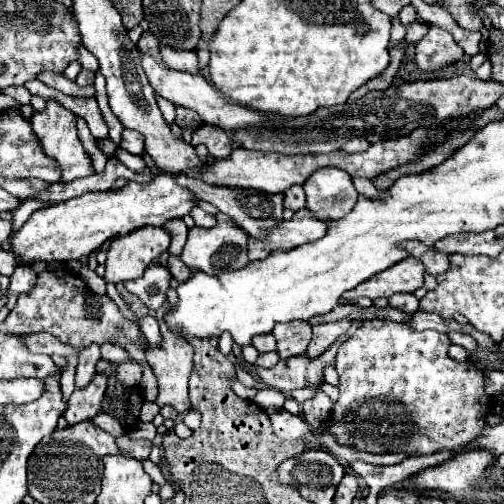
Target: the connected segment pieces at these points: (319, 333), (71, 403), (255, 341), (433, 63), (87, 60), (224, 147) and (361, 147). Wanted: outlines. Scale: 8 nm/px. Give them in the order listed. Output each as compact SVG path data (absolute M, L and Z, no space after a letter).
M340 320L340 322L326 322L326 324L316 324L314 326L314 334L312 334L312 342L306 350L308 358L318 358L332 342L336 342L348 328L350 328L352 320Z
M98 372L86 388L78 388L72 392L72 396L68 400L68 410L64 412L64 418L68 424L78 424L78 422L90 420L92 416L96 416L102 410L106 382L108 382L108 376Z
M260 334L260 338L252 338L252 346L258 352L272 352L276 350L276 340L272 334Z
M430 26L428 34L416 44L416 66L422 72L436 72L462 60L464 50L454 42L452 34Z
M80 48L80 64L82 64L82 68L86 68L94 74L98 72L98 60L86 48Z
M204 124L202 128L198 128L194 132L194 136L192 136L192 144L194 146L204 144L214 158L228 158L232 154L232 140L230 140L230 136L224 130L216 128L216 126Z
M352 138L352 140L348 140L346 144L344 144L344 152L348 152L348 154L356 154L356 152L364 152L364 150L368 150L368 146L370 146L370 142L366 140L366 138Z

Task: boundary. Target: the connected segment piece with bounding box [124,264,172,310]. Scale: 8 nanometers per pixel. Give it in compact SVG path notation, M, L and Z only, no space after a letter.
M160 264L148 266L144 274L136 280L124 282L126 290L142 300L142 304L150 310L158 310L166 302L166 290L170 286L170 272Z

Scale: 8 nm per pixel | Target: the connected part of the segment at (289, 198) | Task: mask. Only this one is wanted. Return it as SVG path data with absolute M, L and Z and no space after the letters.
M290 186L290 190L284 192L284 208L298 212L304 206L306 206L306 196L304 196L302 186Z

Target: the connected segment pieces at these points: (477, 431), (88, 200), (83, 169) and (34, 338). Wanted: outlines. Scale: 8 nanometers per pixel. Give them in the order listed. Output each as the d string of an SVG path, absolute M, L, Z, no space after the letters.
M364 320L362 326L338 348L336 370L340 374L340 400L332 408L326 430L340 444L354 444L360 452L384 454L406 452L408 456L432 454L438 450L456 450L476 440L486 428L486 412L492 398L484 394L484 374L470 362L458 364L448 356L450 338L428 330L416 332L406 322Z
M158 174L152 182L148 184L138 184L138 182L128 182L124 188L120 190L108 190L108 192L92 192L92 194L84 194L80 198L70 198L68 202L60 202L52 208L44 208L44 210L36 210L26 224L12 234L12 252L18 258L18 264L22 266L30 266L38 260L42 262L68 262L68 260L80 260L82 256L92 254L94 250L98 250L106 240L116 238L116 236L124 236L132 230L138 230L142 226L162 226L166 220L172 218L182 218L186 216L196 204L196 196L178 186L174 182L174 178L170 174Z
M48 100L46 104L48 104L48 106L46 106L44 112L34 112L32 118L30 118L32 132L34 132L34 136L40 140L44 154L50 156L50 158L54 158L54 160L60 164L62 180L64 180L64 182L70 182L70 180L74 180L74 178L82 178L82 176L94 174L92 160L90 160L90 156L86 154L86 150L82 148L82 144L80 144L80 140L78 140L78 134L76 134L76 116L74 116L70 110L62 108L58 102Z
M38 332L38 334L24 334L24 344L28 346L28 350L32 352L42 352L42 354L60 354L60 356L68 356L68 354L80 354L80 348L72 348L68 344L62 344L56 336L46 334L46 332Z

